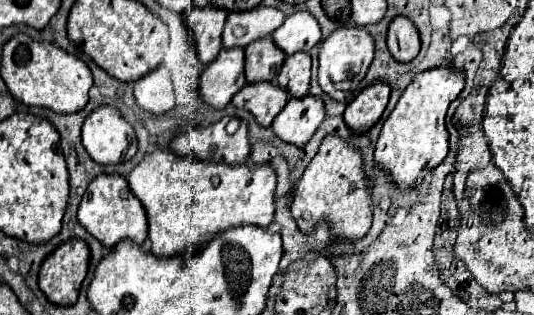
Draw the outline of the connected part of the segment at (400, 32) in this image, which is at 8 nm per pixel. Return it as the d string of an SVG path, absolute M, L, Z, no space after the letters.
M405 17L393 19L393 23L389 25L387 47L393 55L393 59L397 59L399 63L413 61L419 53L419 33L417 33L415 25Z

